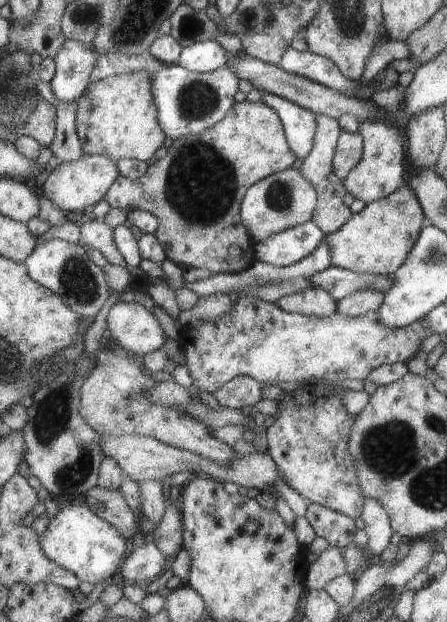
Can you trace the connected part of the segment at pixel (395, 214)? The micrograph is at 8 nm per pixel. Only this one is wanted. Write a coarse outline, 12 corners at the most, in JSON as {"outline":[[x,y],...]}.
{"outline":[[403,184],[325,239],[330,266],[395,274],[427,223]]}

